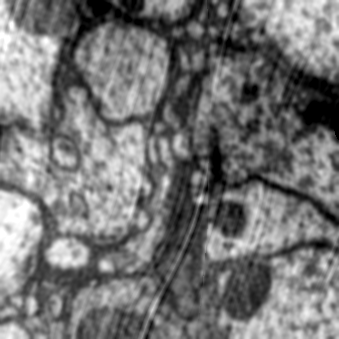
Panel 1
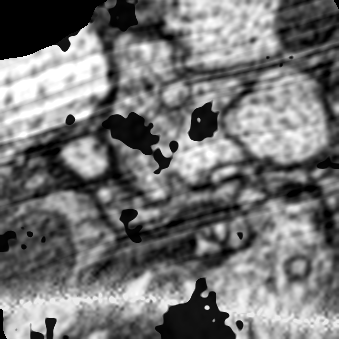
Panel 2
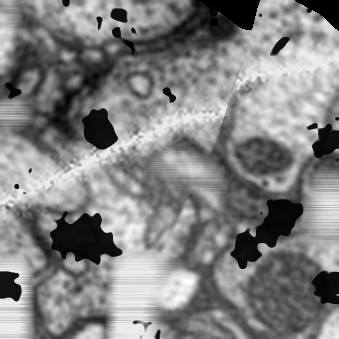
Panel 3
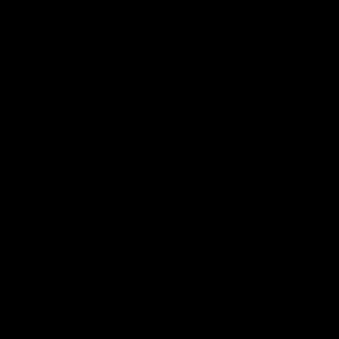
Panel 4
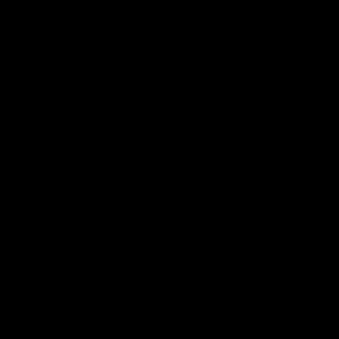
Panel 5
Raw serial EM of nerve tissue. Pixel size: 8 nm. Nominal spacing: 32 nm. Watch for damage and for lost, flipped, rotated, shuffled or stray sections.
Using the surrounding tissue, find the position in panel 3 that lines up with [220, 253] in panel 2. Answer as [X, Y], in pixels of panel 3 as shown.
[185, 148]

